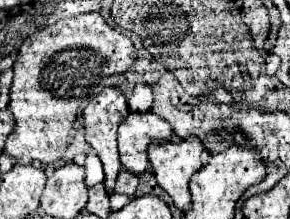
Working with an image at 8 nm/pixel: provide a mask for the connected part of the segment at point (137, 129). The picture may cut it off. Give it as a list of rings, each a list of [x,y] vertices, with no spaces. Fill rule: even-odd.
[[[131,111],[119,125],[119,155],[121,165],[141,175],[149,167],[147,159],[147,145],[155,139],[171,139],[173,129],[171,125],[157,117],[155,113],[135,113]]]

